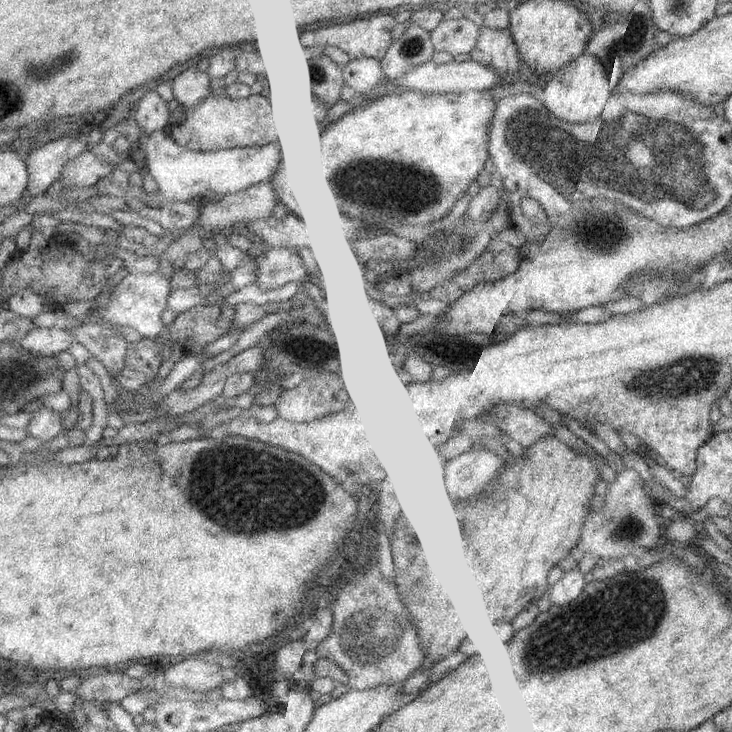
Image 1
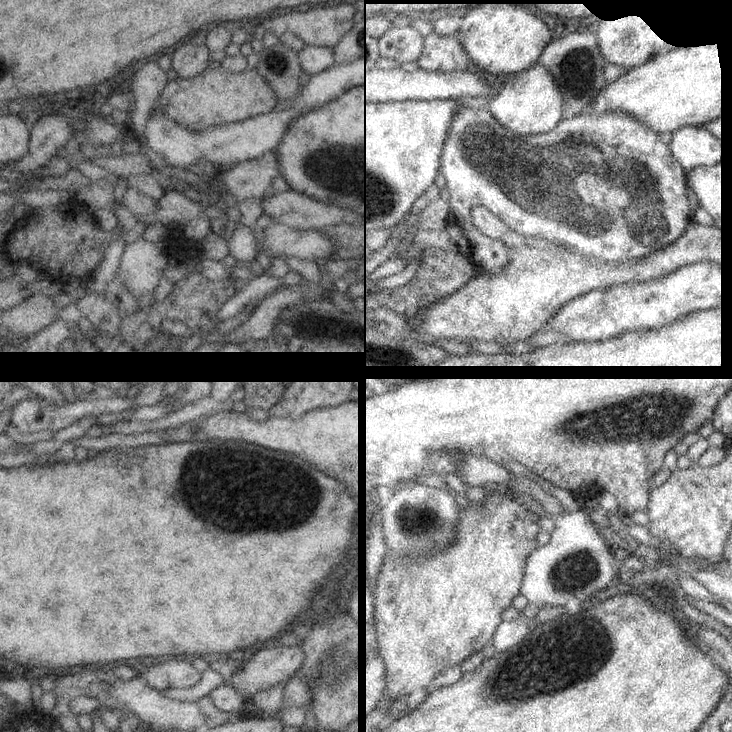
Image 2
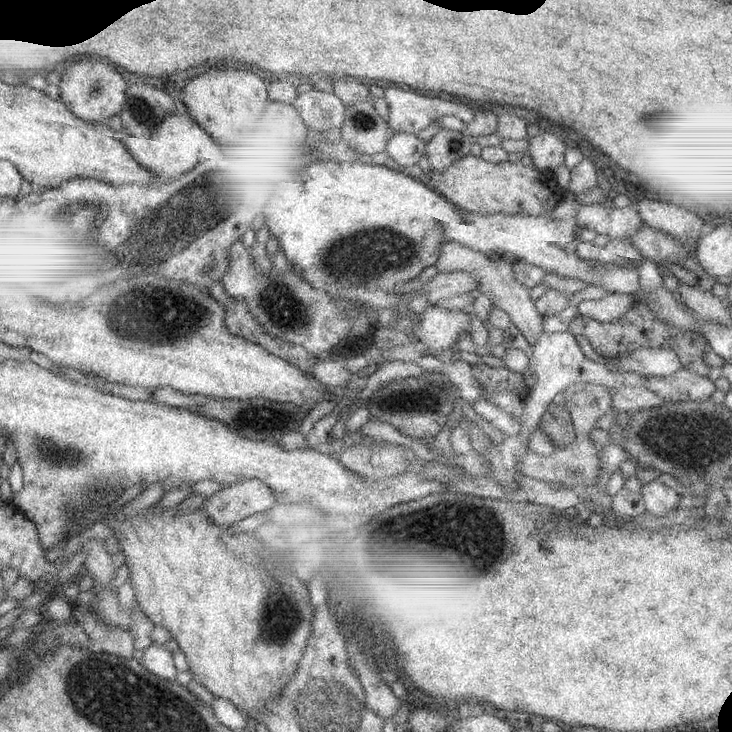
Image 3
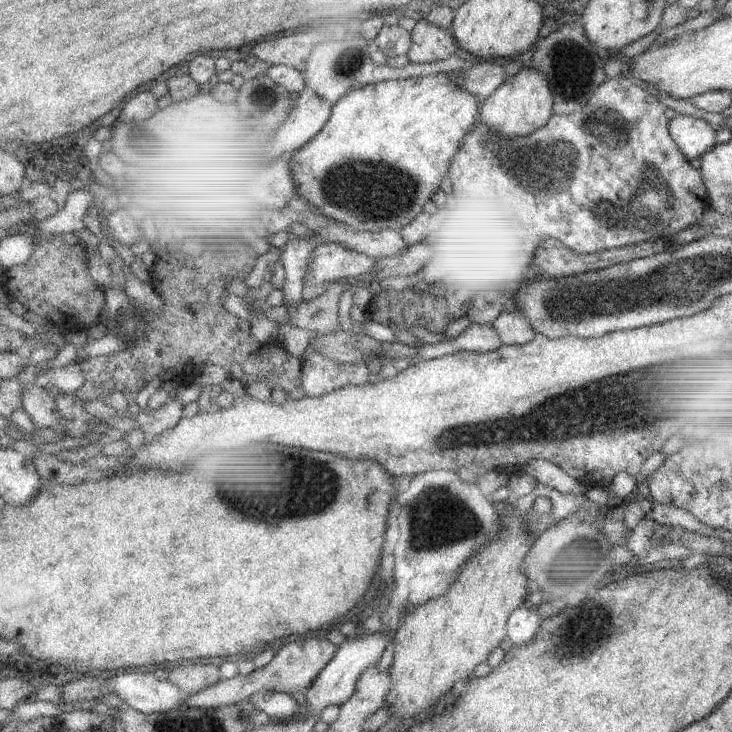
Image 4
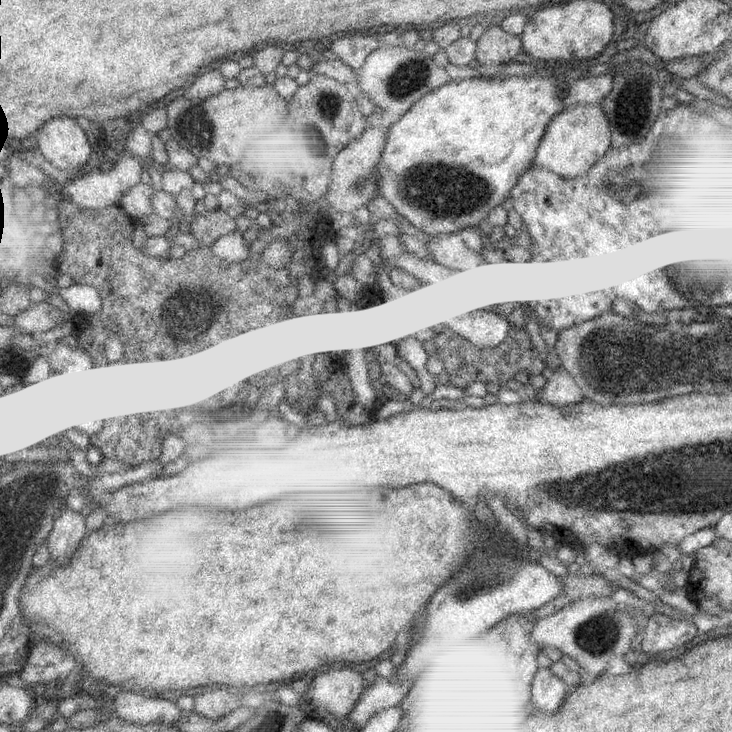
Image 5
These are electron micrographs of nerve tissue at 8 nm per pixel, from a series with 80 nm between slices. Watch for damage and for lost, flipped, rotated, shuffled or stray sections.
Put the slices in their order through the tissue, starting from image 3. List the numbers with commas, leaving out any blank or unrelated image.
3, 1, 2, 4, 5

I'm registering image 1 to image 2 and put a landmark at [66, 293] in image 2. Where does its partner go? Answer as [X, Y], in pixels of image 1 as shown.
[65, 325]

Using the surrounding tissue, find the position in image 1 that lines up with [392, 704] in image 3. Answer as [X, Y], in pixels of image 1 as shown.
[295, 649]

